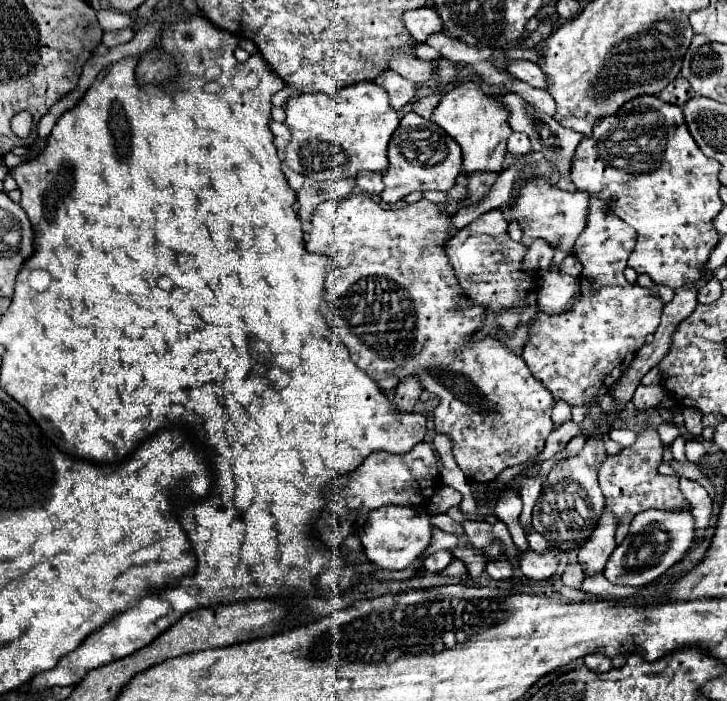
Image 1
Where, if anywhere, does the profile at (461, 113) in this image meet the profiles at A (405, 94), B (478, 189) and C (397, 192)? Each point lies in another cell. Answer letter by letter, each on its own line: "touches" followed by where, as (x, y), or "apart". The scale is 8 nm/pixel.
A: apart
B: touches (482, 170)
C: touches (453, 140)

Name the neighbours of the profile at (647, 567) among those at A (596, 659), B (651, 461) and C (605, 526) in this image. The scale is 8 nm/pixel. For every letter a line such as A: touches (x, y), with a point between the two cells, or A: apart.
A: apart
B: touches (646, 510)
C: touches (608, 558)

